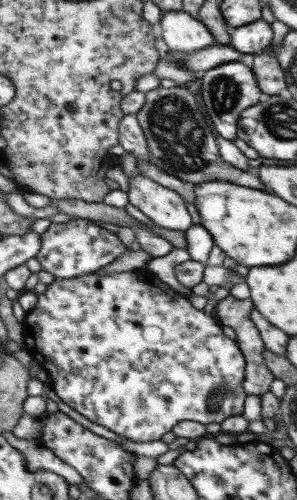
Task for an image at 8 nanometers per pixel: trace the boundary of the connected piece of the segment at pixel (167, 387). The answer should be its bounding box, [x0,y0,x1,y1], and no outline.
[22,271,246,442]

